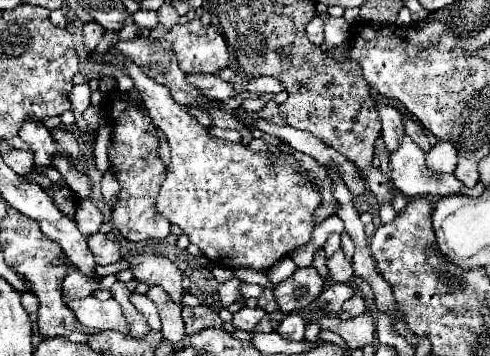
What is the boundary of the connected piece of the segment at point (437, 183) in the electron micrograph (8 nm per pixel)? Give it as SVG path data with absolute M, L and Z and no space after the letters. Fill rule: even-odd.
M404 137L400 149L390 155L390 169L392 169L392 183L406 195L416 197L420 193L448 197L458 195L464 187L454 175L436 177L425 164L425 153L410 139Z

